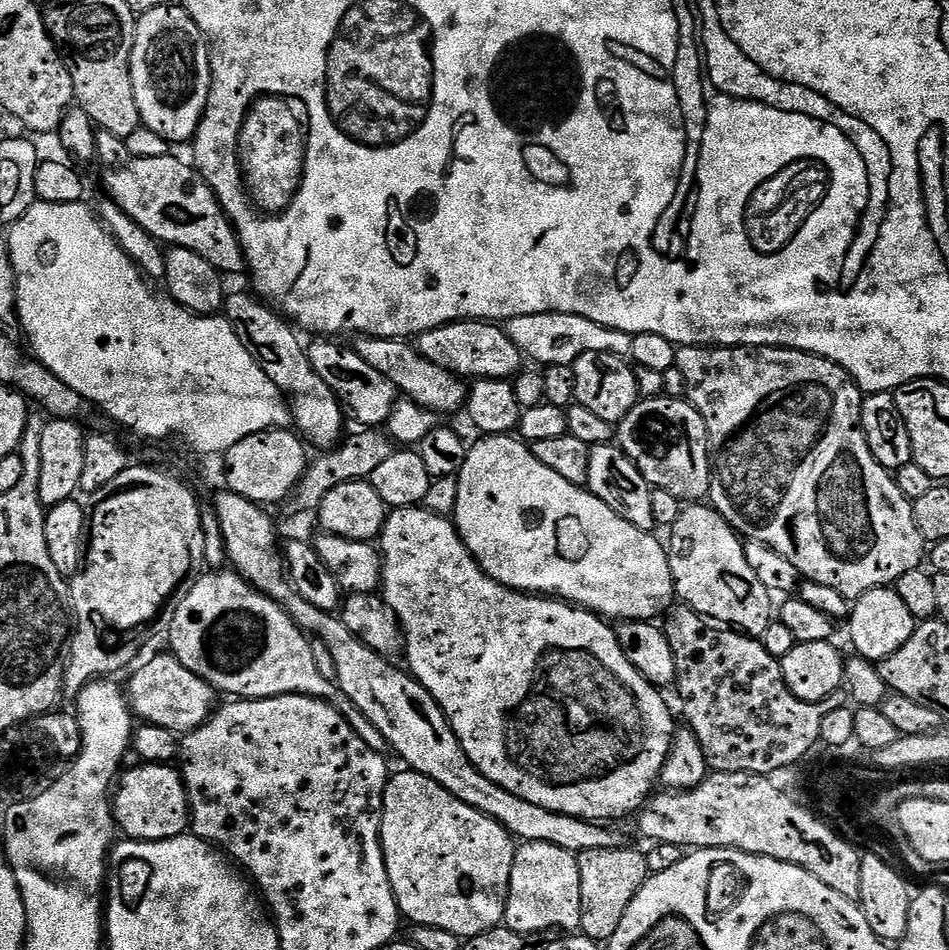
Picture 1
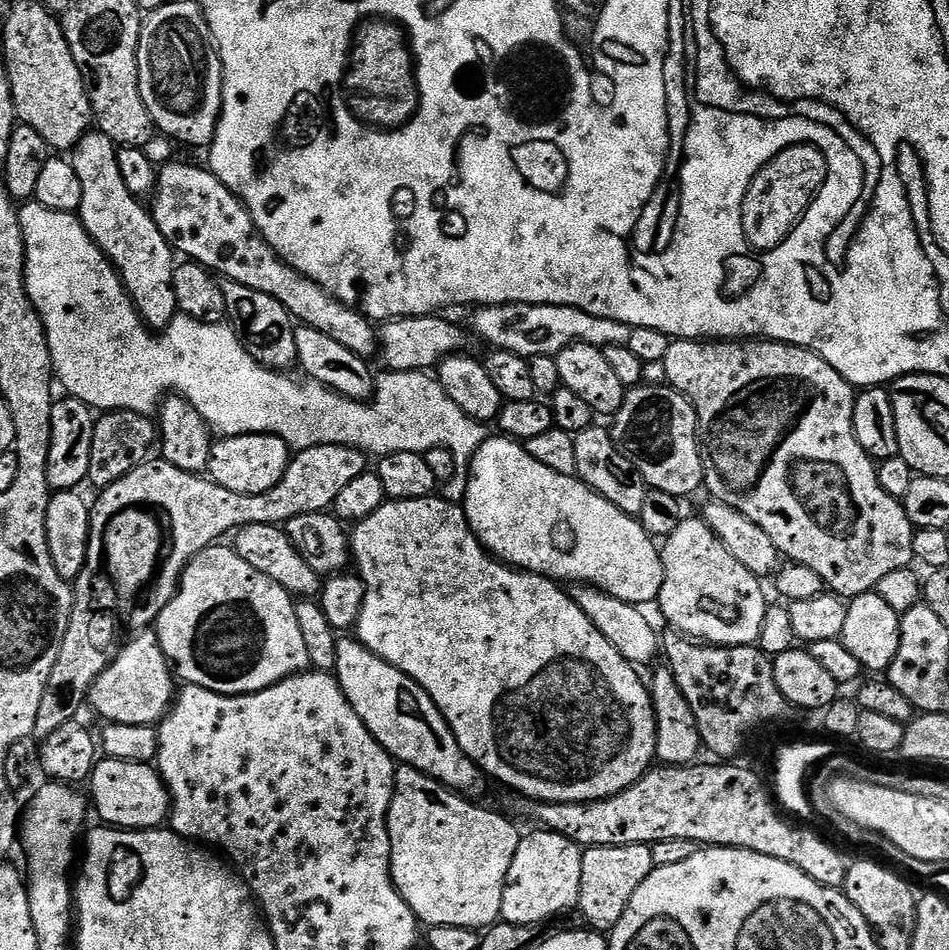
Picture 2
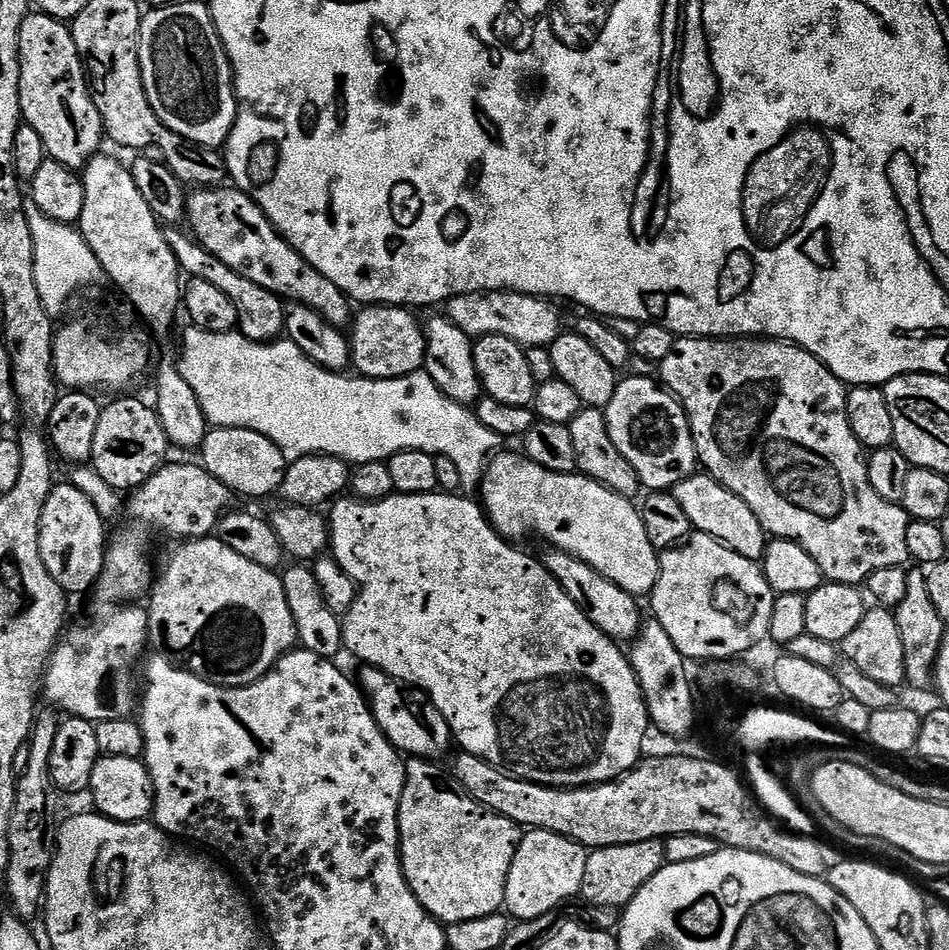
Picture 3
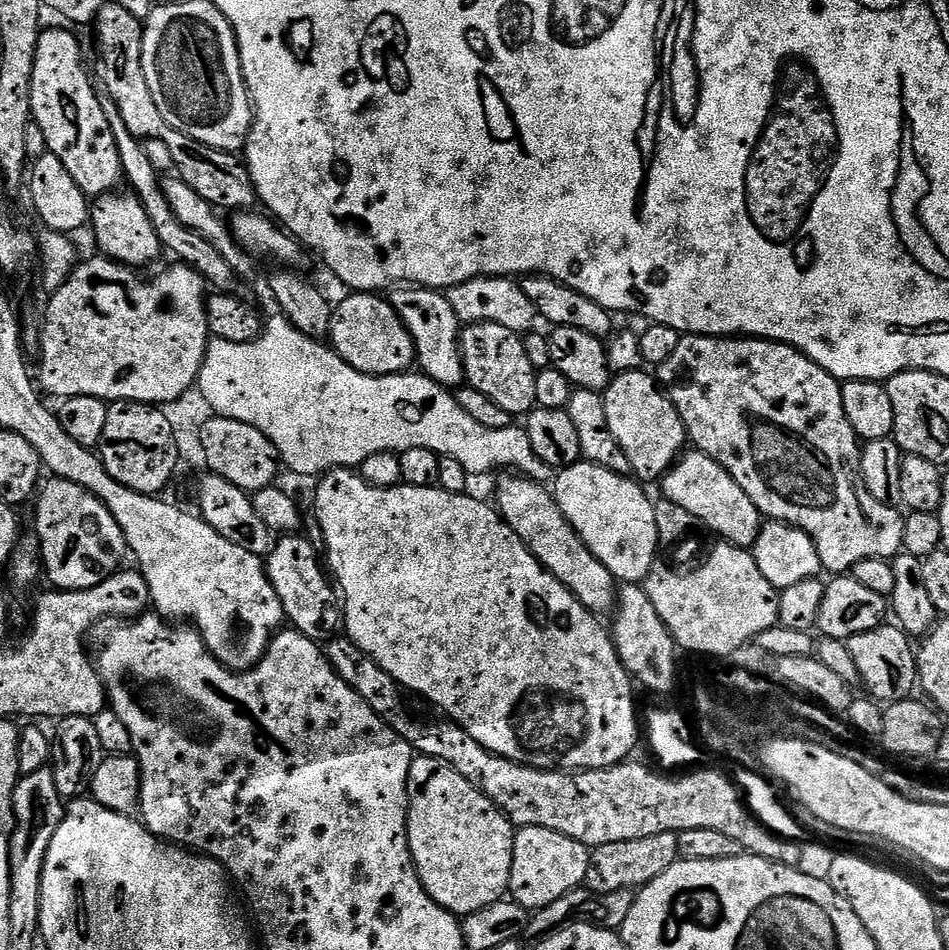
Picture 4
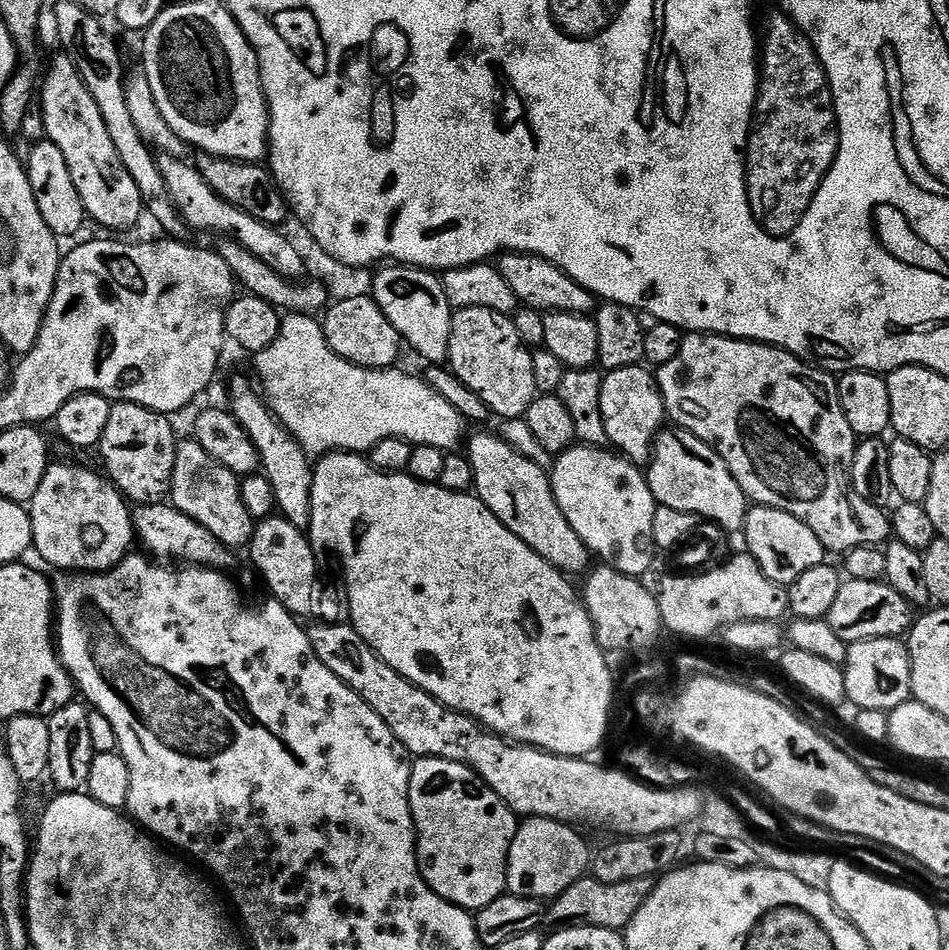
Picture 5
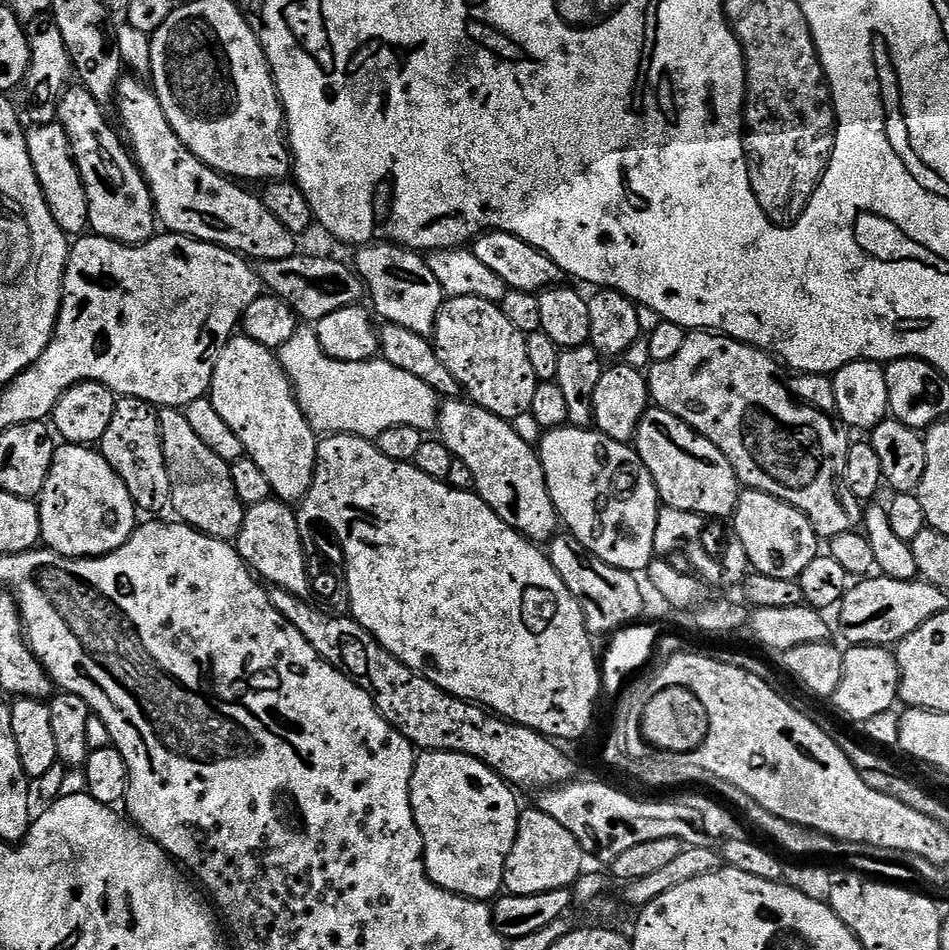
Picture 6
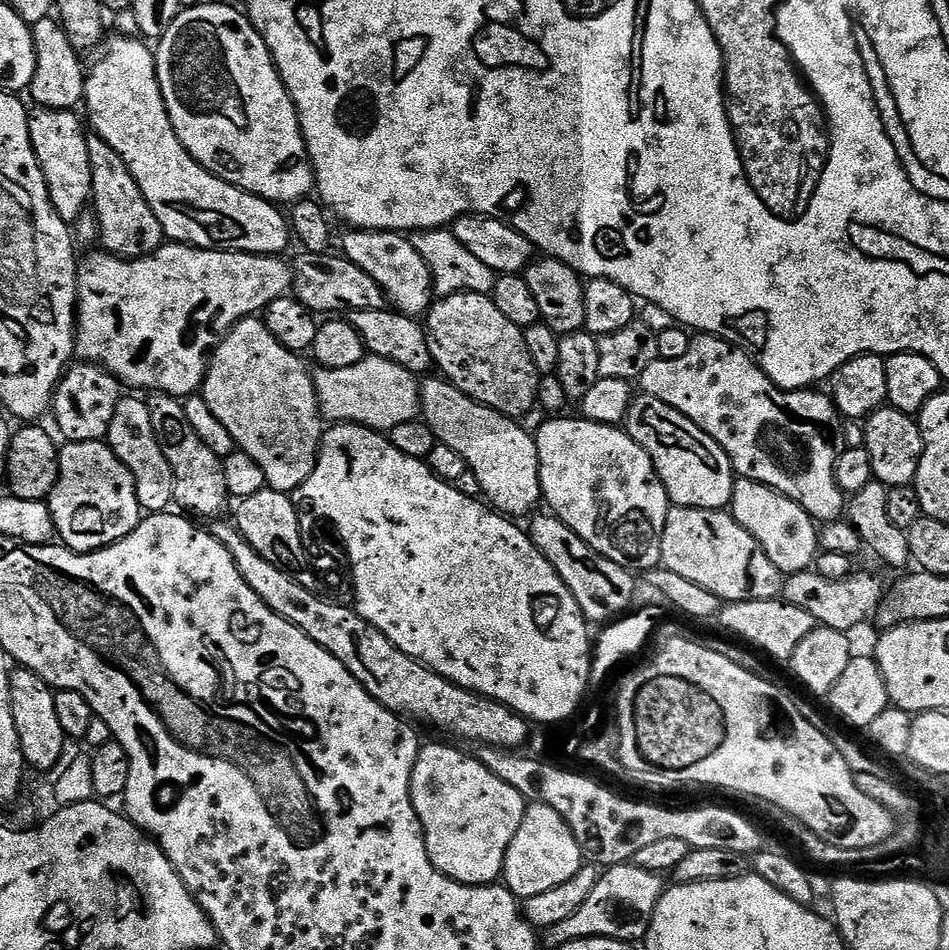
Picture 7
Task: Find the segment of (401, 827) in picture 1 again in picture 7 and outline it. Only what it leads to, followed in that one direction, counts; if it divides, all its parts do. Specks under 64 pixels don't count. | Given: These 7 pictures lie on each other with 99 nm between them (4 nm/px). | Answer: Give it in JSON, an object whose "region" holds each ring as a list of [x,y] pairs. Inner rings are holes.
{"region":[[[425,743],[420,749],[412,771],[412,805],[424,831],[424,841],[430,862],[442,875],[459,884],[495,885],[504,871],[504,859],[522,818],[526,801],[514,786],[506,786],[498,774],[490,774],[475,755],[447,748],[444,744]]]}

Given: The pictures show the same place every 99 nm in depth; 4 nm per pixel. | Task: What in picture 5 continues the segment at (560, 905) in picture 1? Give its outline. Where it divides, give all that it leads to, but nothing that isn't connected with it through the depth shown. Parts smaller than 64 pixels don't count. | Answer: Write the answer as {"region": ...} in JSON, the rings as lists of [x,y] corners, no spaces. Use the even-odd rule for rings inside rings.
{"region":[[[528,818],[517,827],[508,855],[507,891],[513,896],[551,902],[590,868],[588,844],[577,829],[560,820]]]}

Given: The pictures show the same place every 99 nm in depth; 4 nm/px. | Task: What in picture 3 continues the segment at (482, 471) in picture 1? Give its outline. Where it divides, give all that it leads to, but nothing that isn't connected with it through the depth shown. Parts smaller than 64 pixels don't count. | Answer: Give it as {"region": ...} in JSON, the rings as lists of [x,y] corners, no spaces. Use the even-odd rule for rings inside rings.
{"region":[[[503,452],[488,461],[478,489],[488,521],[501,536],[516,538],[512,536],[528,536],[536,531],[542,539],[549,540],[547,543],[551,547],[560,548],[563,552],[570,553],[575,560],[586,562],[591,568],[598,570],[598,574],[610,578],[610,582],[614,582],[631,596],[647,597],[654,590],[660,573],[658,549],[652,545],[646,534],[639,507],[629,497],[594,482],[588,476],[558,474],[538,466],[538,462],[523,454],[515,456],[512,452]]]}

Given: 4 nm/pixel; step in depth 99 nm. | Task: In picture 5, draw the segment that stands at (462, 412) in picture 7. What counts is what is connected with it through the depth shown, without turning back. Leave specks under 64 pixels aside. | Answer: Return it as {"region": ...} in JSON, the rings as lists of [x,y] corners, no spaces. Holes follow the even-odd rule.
{"region":[[[488,430],[477,431],[480,432],[477,436],[469,438],[466,450],[466,457],[473,470],[475,495],[494,513],[498,522],[510,530],[510,534],[522,538],[522,542],[526,542],[534,554],[546,558],[550,566],[565,574],[587,573],[594,557],[570,526],[566,514],[562,514],[549,473],[534,466],[530,458],[518,454],[518,450],[510,447],[499,434],[492,433],[491,436],[484,431]]]}

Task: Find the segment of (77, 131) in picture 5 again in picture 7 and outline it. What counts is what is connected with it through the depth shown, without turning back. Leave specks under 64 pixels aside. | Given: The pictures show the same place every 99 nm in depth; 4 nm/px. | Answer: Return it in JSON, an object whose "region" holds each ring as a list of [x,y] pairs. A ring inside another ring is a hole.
{"region":[[[99,136],[88,138],[90,150],[90,174],[92,175],[91,207],[96,221],[100,223],[100,240],[111,255],[126,260],[139,260],[160,249],[166,237],[154,210],[146,202],[138,182],[130,174],[126,162]],[[96,208],[96,209],[95,209]],[[105,244],[105,245],[104,245]]]}

